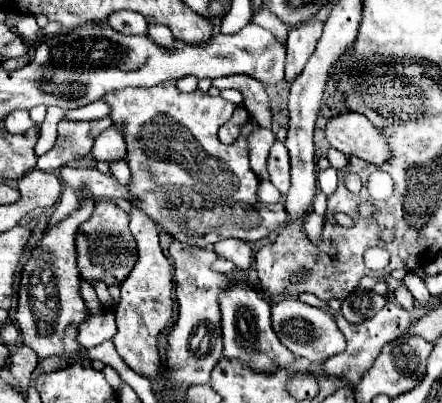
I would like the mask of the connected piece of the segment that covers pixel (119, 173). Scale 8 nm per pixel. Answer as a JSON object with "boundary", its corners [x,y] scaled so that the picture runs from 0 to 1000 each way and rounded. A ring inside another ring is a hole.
{"boundary":[[[267,395],[267,400],[253,400],[244,404],[249,409],[249,429],[276,454],[276,459],[290,459],[294,454],[294,419],[290,419],[290,404],[281,395]]]}

